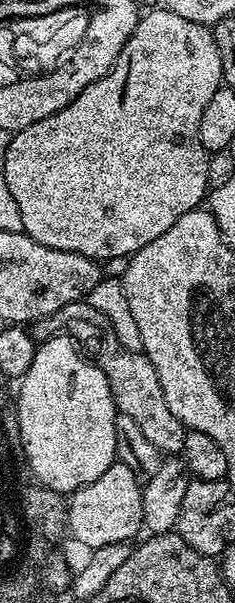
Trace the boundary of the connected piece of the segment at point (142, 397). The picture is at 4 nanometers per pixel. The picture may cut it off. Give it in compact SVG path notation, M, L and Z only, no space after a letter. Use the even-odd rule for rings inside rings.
M116 349L109 357L97 355L97 366L107 378L107 384L111 387L112 395L115 396L118 410L124 415L133 417L133 421L137 421L141 433L145 433L145 441L149 441L149 445L153 445L156 452L178 456L182 452L188 428L180 416L169 413L169 405L165 405L165 393L161 393L161 381L157 381L157 369L153 369L150 360L129 359L129 367L137 369L137 371L131 371L131 369L125 371L127 357L121 359L121 349L119 349L119 357L117 357Z

